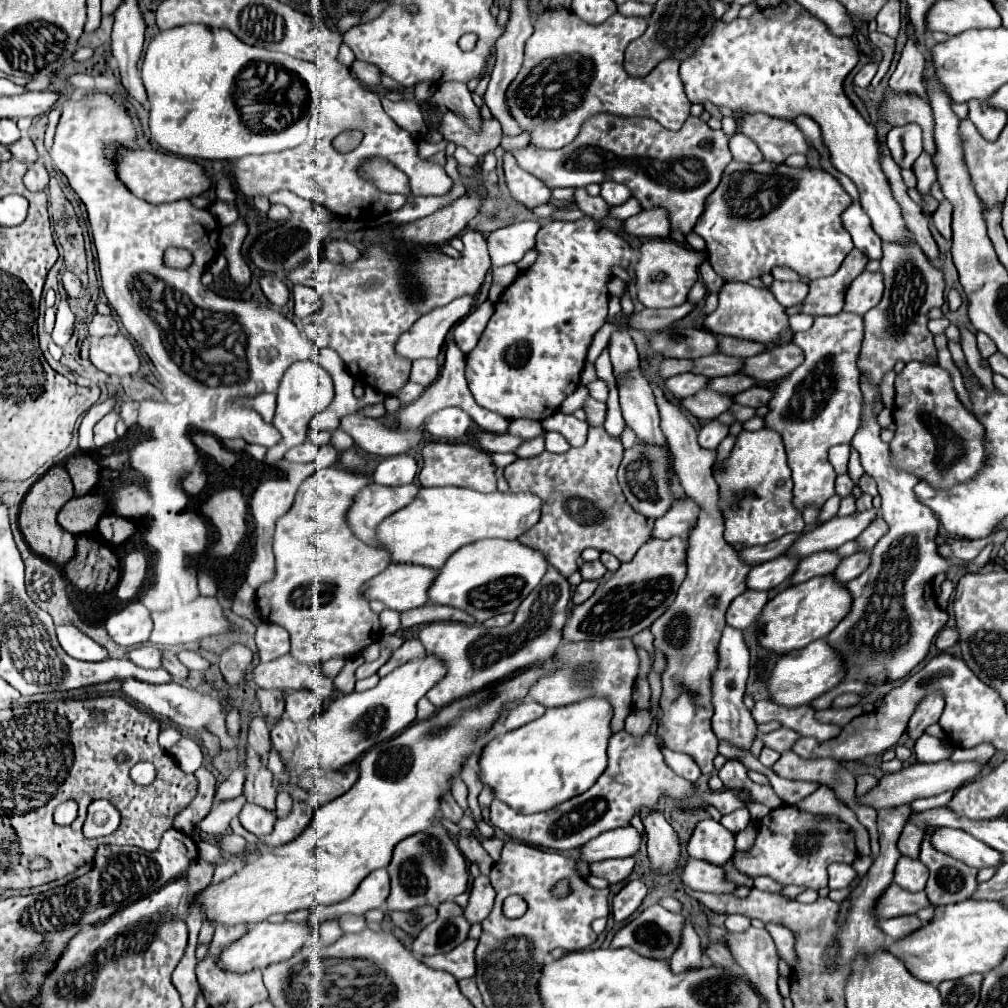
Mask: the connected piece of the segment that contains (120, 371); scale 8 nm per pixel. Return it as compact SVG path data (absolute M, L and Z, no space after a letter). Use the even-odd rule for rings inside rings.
M123 334L93 340L89 358L95 368L109 376L129 376L139 370L139 356Z

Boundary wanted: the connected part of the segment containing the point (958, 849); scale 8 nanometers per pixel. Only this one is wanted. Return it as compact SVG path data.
M937 828L931 836L937 850L965 862L971 868L999 868L1003 864L1003 854L989 848L971 834L955 828Z

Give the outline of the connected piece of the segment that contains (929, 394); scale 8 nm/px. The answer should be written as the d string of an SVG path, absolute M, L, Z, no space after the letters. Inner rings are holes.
M909 362L905 364L903 372L897 374L895 380L895 410L893 418L897 424L895 436L891 440L891 450L893 450L893 462L897 468L915 474L919 480L929 482L937 490L951 488L959 482L969 480L985 462L985 430L981 422L961 404L953 390L953 380L947 370L941 366L929 366L923 362Z

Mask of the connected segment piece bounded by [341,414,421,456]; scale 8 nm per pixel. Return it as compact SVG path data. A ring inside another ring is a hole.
M349 414L341 418L341 430L345 430L357 446L361 446L365 452L379 454L379 456L393 456L403 454L415 448L421 440L421 432L393 432L385 430L385 426L379 420L371 420L367 416Z

